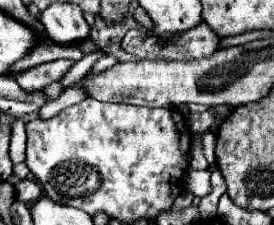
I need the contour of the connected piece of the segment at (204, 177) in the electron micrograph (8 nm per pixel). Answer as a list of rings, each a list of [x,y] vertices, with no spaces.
[[[188,170],[186,172],[186,186],[192,190],[196,196],[208,196],[210,194],[210,172],[198,172],[198,170]]]

